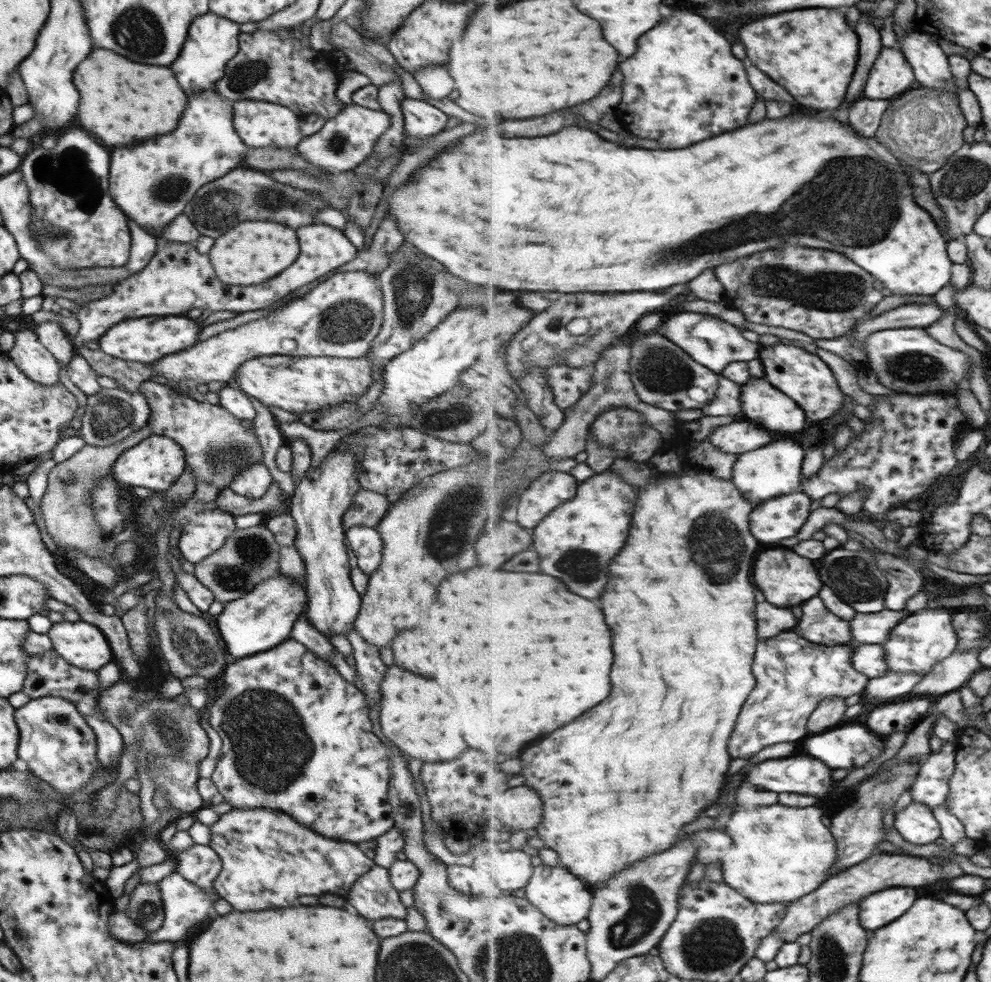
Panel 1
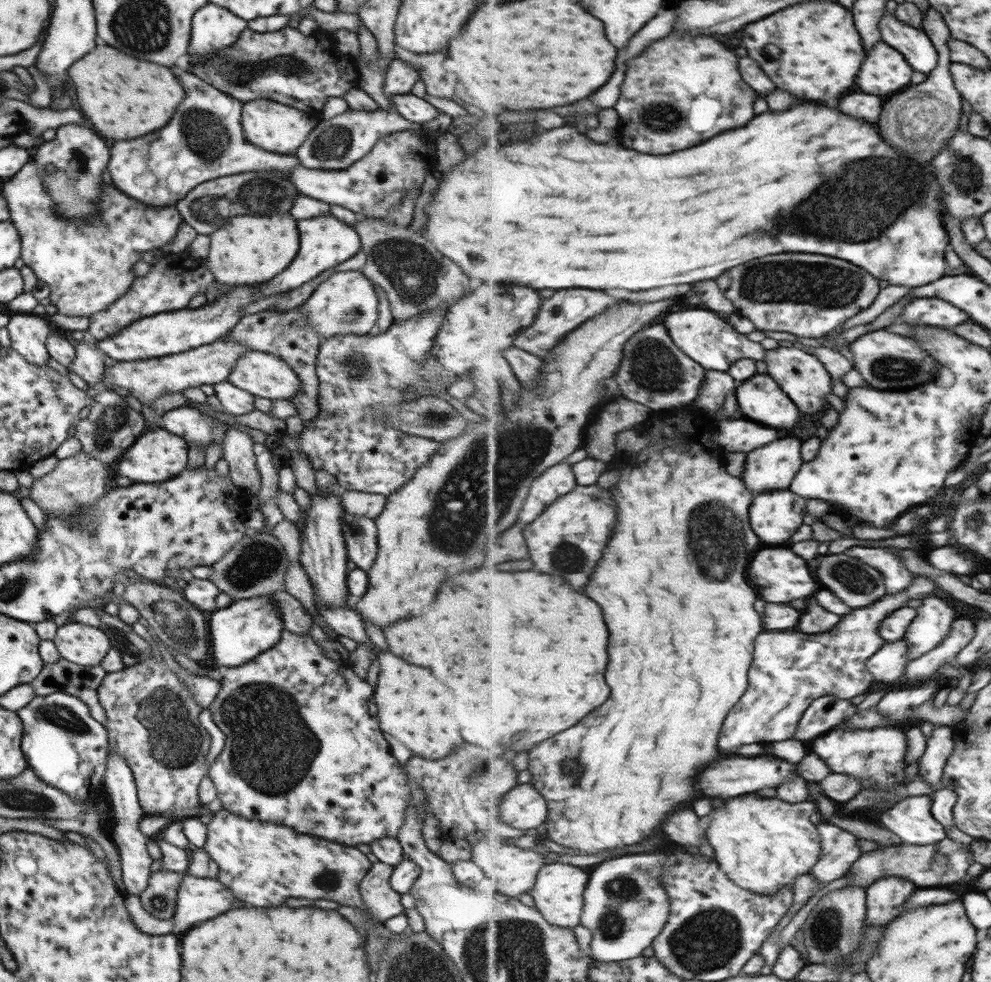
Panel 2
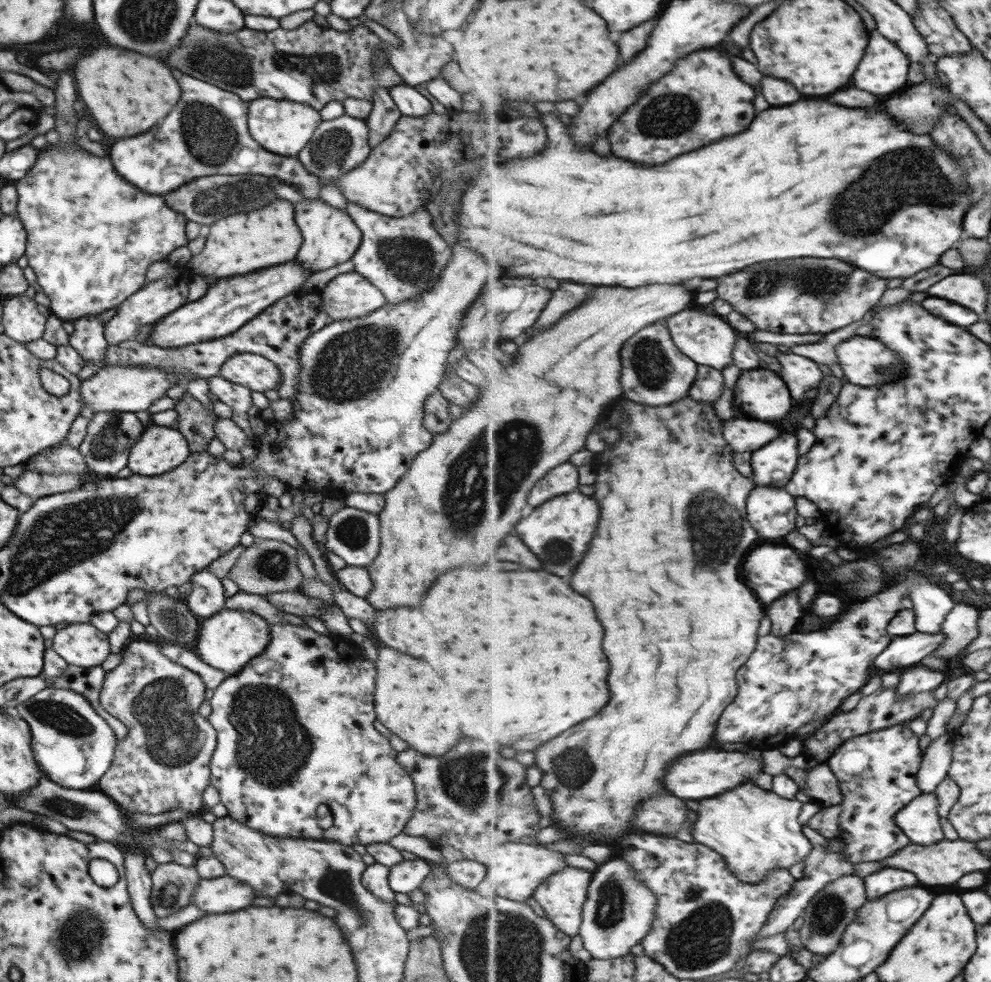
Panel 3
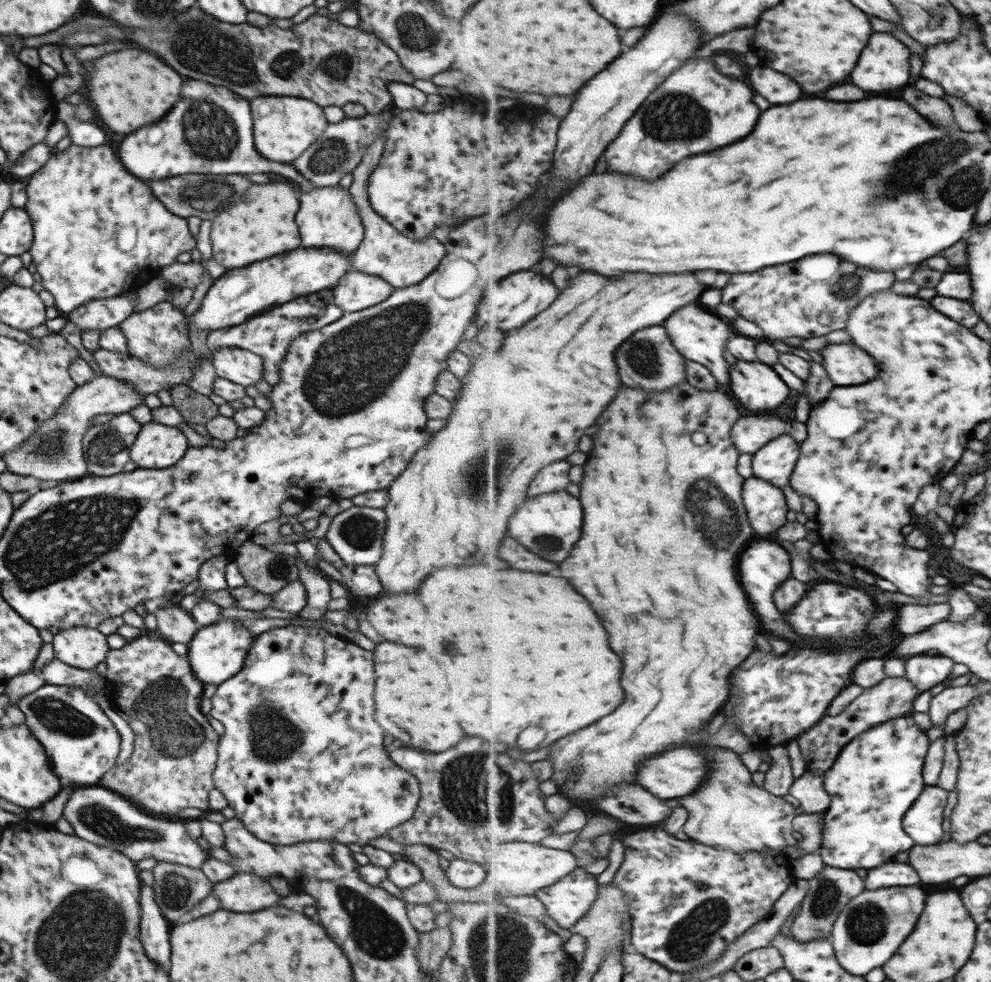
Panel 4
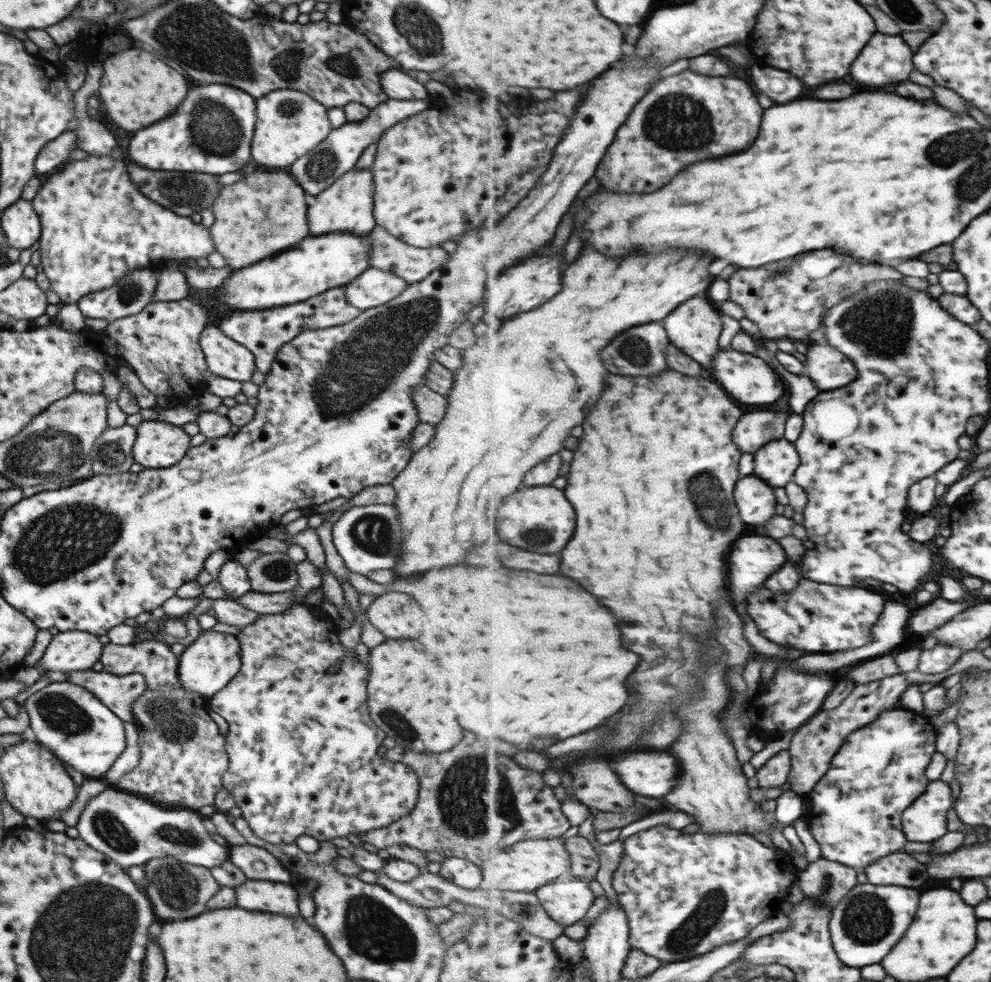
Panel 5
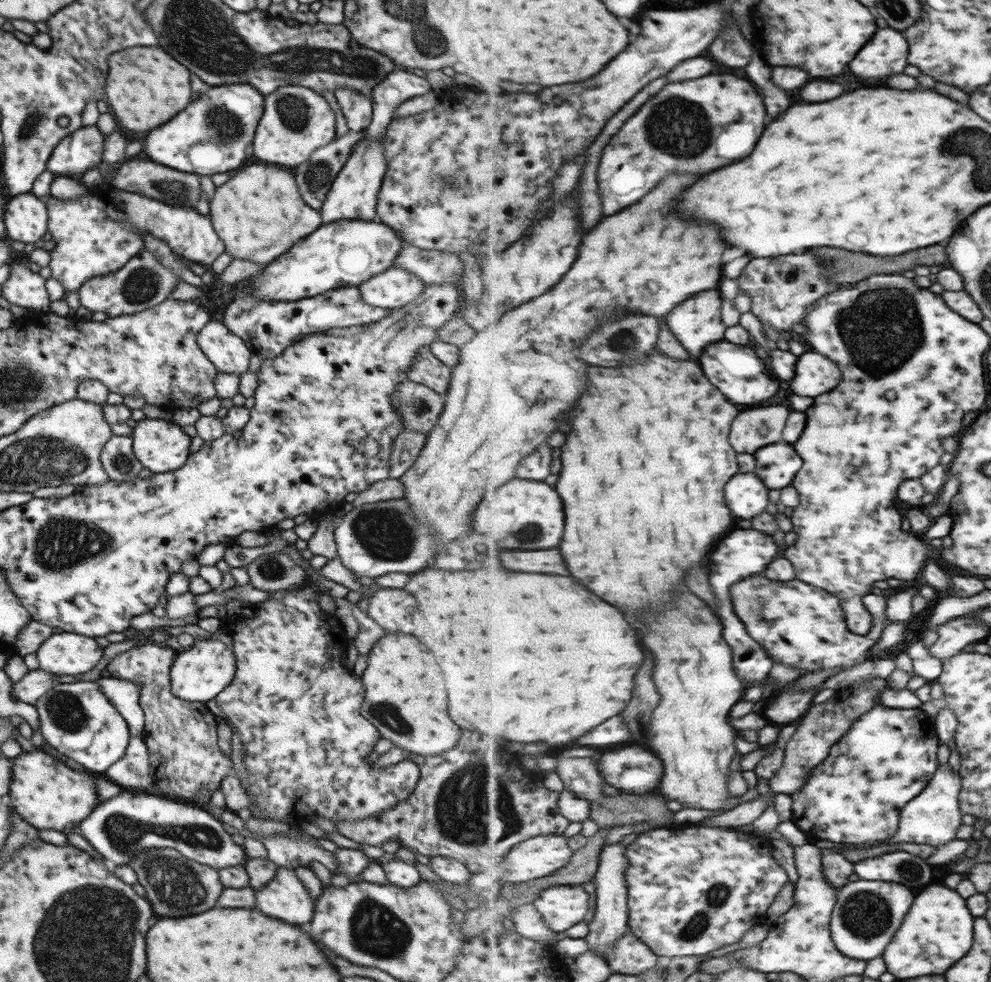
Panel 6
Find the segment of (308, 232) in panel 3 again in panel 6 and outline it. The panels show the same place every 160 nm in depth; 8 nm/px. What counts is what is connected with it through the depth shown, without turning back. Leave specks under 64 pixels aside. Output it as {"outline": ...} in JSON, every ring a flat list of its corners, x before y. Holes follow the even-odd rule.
{"outline":[[385,134,376,141,368,141,363,136,352,146,347,160,332,180,322,207,319,209,320,222,329,224,329,222,339,220,363,220,363,222,379,223,375,207,377,193,387,168,384,157,384,139]]}

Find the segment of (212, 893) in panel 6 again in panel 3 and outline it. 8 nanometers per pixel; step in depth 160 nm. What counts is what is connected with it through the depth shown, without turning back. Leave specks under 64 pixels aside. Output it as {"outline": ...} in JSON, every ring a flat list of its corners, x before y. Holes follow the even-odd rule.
{"outline":[[173,861,158,864,150,874,150,903,156,918,177,912,190,903,199,882,194,866,181,866]]}

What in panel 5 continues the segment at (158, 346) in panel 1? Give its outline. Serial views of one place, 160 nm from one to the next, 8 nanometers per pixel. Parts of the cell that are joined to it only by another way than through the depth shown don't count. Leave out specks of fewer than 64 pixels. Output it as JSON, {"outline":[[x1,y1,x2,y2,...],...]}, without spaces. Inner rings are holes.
{"outline":[[331,232,331,234,323,234,323,236,315,236,315,238,307,236,307,238,299,240,293,250,287,250,275,258,264,258,249,266,232,270,231,275,223,281,223,285,217,288,219,302,223,302,229,310,246,311,270,309,307,300,325,290,349,285,368,267,369,253,371,253,369,235,353,236,353,234,345,232]]}

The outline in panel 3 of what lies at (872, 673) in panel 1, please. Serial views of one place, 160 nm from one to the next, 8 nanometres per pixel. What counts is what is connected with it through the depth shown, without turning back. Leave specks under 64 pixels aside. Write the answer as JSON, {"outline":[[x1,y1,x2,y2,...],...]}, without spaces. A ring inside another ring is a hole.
{"outline":[[917,632,904,637,893,637,891,644,875,659,875,667,886,671,901,672,919,665,925,656,936,652,944,645,946,634,927,634]]}

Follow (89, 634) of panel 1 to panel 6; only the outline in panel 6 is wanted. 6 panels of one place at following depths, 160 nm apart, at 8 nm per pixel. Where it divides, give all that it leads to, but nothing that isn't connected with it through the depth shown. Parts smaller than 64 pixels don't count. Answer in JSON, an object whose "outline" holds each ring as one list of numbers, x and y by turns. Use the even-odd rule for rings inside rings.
{"outline":[[65,631,51,633,35,651,38,669,56,676,89,672,101,654,102,648,93,638]]}

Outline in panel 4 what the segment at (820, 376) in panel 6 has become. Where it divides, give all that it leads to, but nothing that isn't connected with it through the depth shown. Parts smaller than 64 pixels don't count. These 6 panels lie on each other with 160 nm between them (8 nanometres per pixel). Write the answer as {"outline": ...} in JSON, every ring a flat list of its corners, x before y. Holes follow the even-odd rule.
{"outline":[[831,344,821,350,823,366,839,388,871,382,880,371,876,360,855,344]]}

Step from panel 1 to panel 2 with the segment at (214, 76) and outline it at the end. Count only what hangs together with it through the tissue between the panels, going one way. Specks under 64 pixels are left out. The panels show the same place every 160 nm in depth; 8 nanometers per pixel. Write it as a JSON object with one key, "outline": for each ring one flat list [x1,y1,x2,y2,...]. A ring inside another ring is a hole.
{"outline":[[205,3,200,6,191,19,191,38,189,38,189,64,195,62,197,58,203,58,209,53,216,53,215,50,221,50,223,46,229,46,239,36,239,33,247,29,247,22,242,18,235,16,232,12,227,12,225,8,217,6,215,3]]}

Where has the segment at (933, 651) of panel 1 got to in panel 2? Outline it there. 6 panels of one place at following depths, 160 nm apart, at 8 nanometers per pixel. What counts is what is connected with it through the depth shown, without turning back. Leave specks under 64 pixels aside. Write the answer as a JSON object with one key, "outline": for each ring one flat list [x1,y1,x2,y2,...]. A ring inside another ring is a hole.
{"outline":[[937,596,925,598,923,608,917,609,918,615,908,626,904,638,910,644,910,662,941,645,958,617,955,608]]}

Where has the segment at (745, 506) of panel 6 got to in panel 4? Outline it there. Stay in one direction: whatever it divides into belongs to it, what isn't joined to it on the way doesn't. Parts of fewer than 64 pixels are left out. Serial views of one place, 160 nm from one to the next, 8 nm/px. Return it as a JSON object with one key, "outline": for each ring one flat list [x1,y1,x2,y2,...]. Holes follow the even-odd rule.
{"outline":[[751,477,743,485,743,498,750,523,759,534,771,534,787,524,787,500,783,490,766,480]]}

